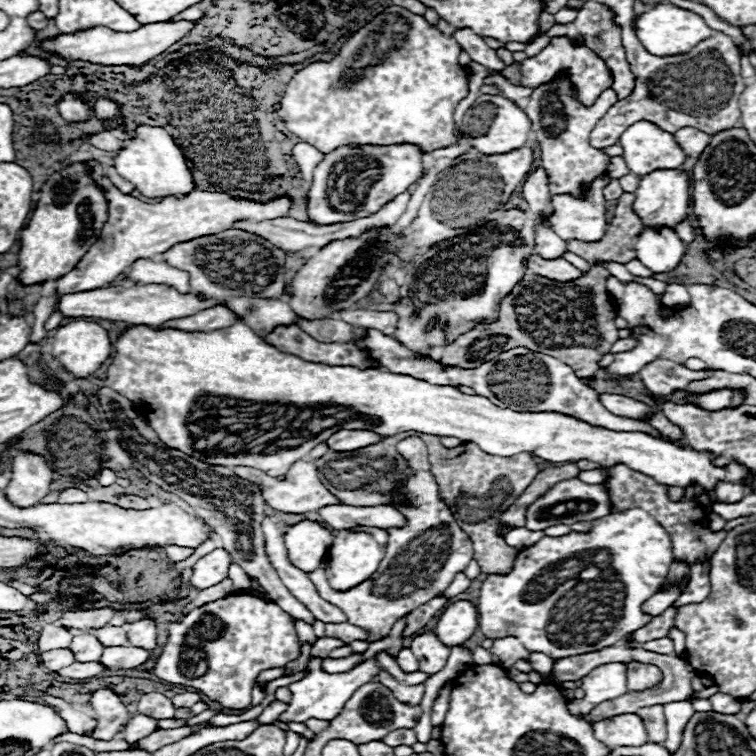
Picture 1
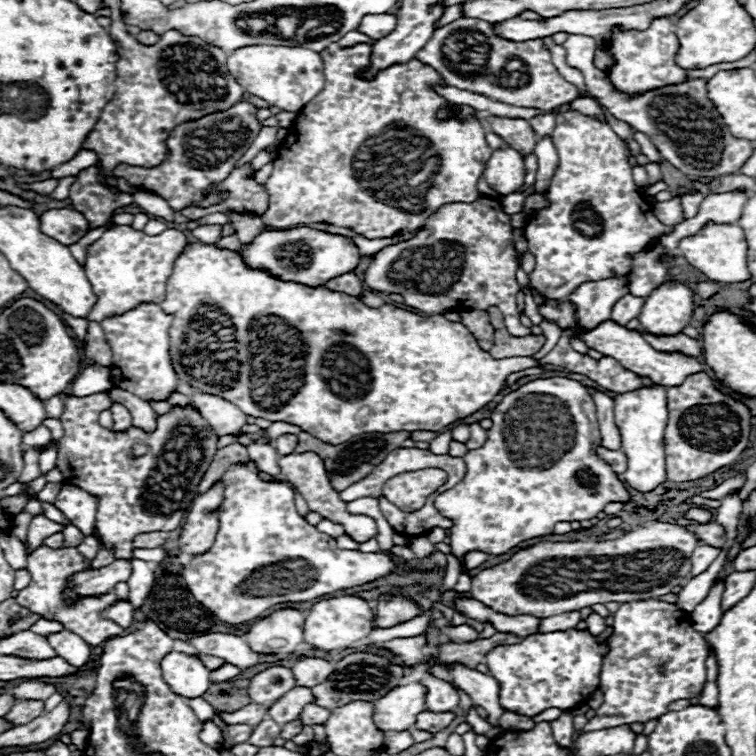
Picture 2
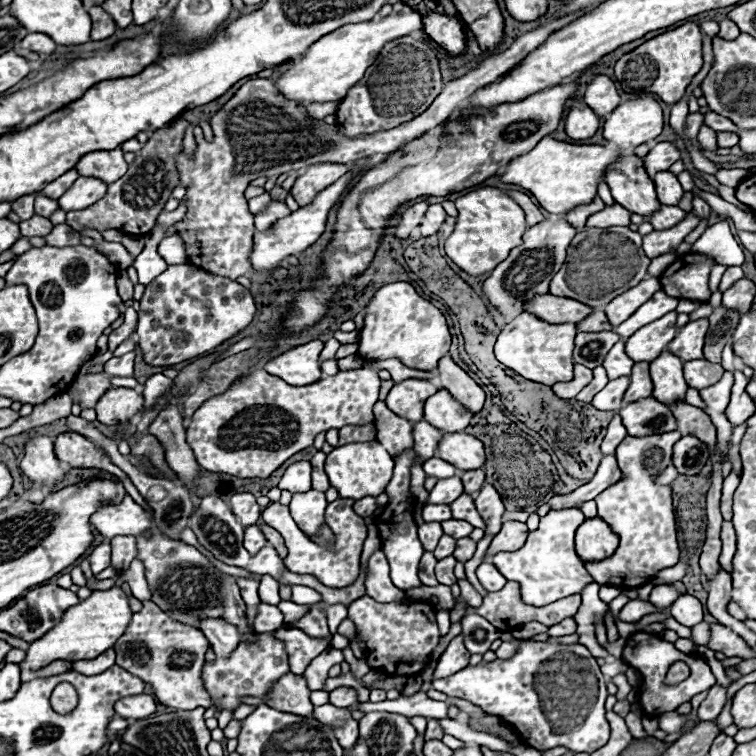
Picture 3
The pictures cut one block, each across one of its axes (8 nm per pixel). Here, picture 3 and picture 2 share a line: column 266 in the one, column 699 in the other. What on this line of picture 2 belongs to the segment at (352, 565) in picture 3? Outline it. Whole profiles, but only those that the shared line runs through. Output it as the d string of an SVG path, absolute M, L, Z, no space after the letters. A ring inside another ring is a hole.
M690 508L690 510L686 510L684 518L692 520L692 522L698 522L698 524L710 524L712 510L706 510L706 508Z

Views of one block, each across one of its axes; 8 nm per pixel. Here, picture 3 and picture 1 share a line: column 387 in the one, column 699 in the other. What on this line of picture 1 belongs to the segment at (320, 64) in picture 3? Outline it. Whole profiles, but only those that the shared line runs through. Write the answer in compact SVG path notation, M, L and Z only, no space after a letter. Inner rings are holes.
M658 4L654 6L650 12L642 14L636 26L636 36L640 40L640 44L652 52L654 56L676 56L676 54L688 54L694 46L698 46L702 40L714 36L716 30L712 30L710 26L706 26L706 22L688 10L676 8L672 4Z

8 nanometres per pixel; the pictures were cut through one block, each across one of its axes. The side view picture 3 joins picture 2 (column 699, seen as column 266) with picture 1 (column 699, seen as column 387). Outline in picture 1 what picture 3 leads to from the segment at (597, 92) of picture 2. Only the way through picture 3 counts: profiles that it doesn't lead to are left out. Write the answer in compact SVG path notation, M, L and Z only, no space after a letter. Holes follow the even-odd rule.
M690 126L674 132L674 140L676 140L676 144L680 144L680 148L688 156L700 156L704 152L706 144L710 144L710 136L706 132L700 132L700 130L690 128Z

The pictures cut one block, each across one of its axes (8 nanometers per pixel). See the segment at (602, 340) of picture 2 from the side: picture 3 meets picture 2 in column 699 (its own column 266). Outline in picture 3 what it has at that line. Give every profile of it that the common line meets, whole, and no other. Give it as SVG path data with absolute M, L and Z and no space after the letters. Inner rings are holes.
M312 340L302 346L294 346L264 364L264 370L272 376L282 378L292 386L306 386L320 378L318 356L324 348L324 342Z

